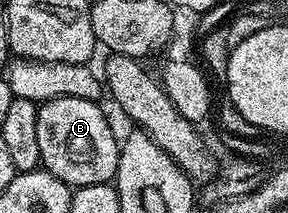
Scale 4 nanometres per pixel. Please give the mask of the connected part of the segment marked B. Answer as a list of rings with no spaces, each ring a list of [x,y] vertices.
[[[56,98],[37,107],[35,132],[39,135],[41,166],[59,176],[70,188],[112,183],[117,176],[119,138],[113,135],[97,104],[92,98]]]

